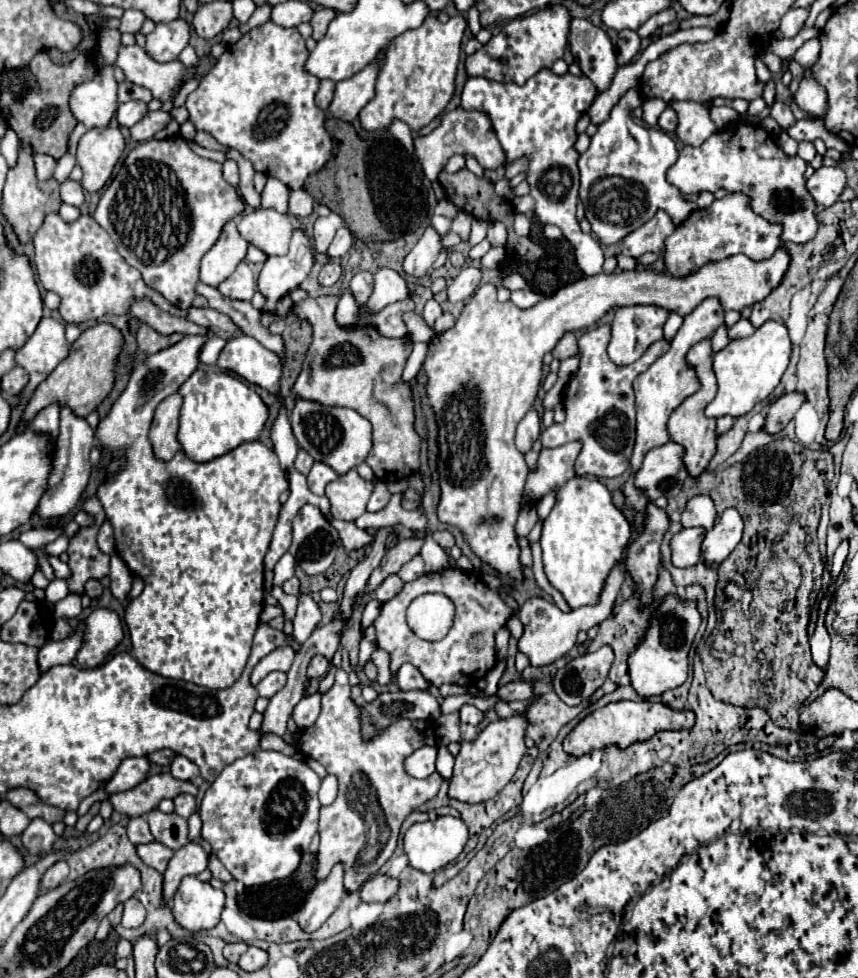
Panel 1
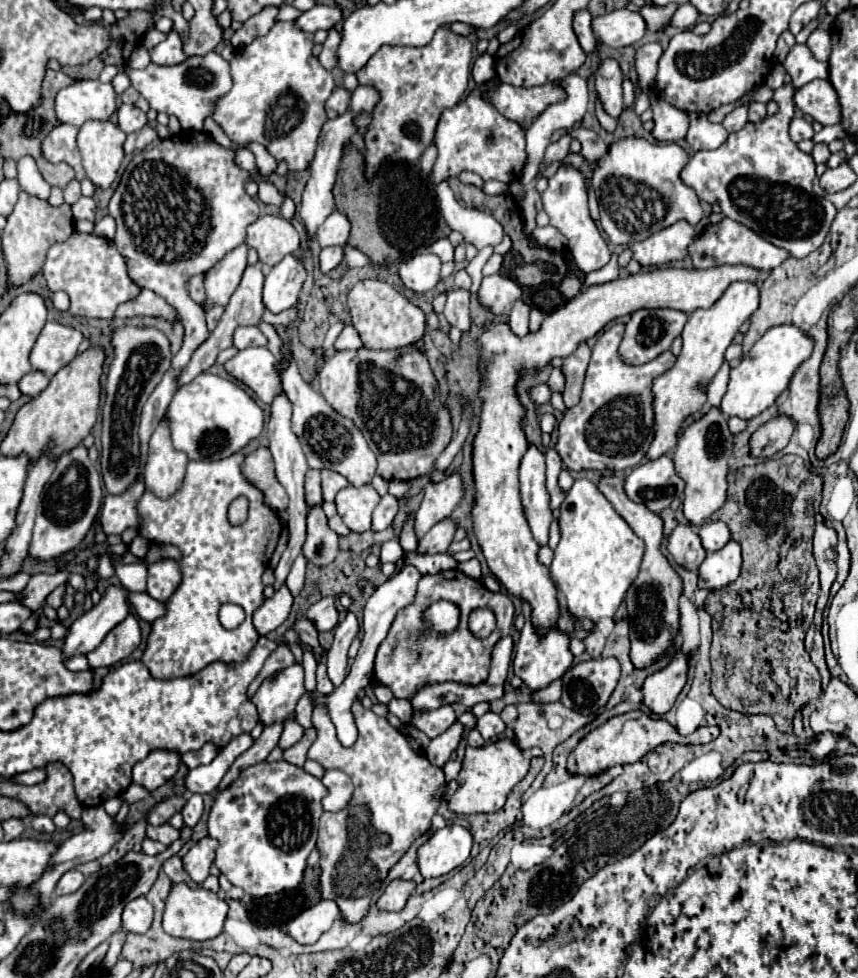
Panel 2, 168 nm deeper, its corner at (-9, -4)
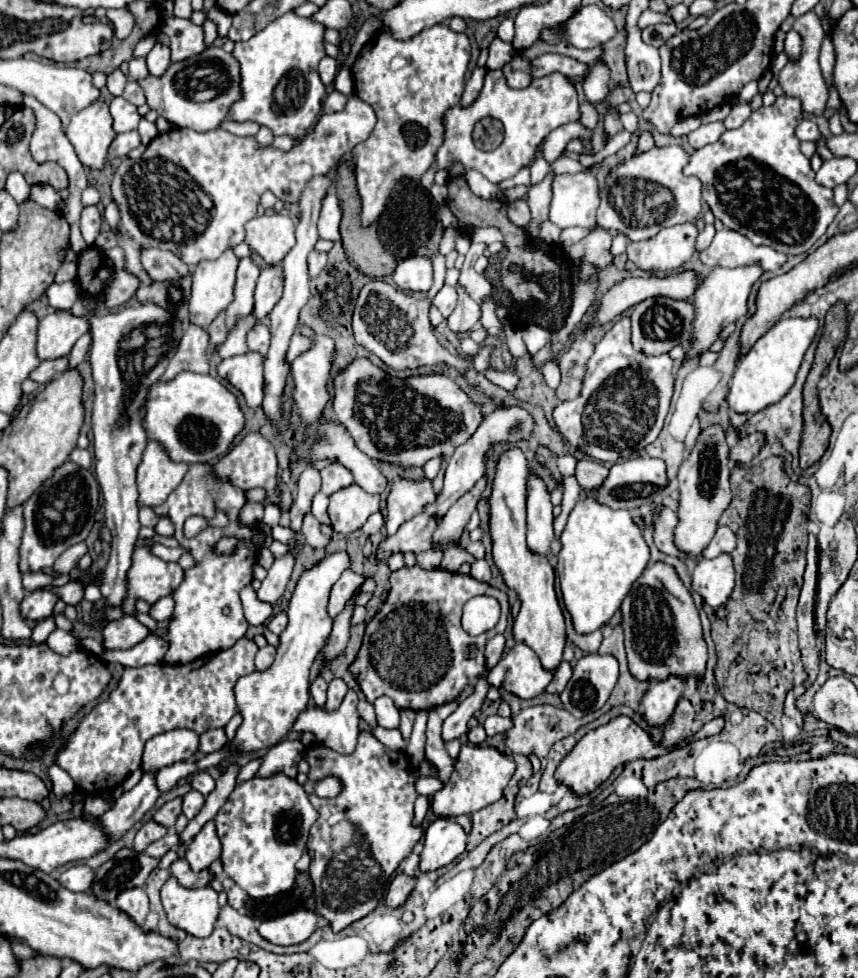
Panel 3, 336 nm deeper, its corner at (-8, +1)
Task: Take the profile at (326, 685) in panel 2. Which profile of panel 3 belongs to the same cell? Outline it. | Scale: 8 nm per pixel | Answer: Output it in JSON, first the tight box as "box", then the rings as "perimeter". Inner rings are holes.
{"box":[310,676,328,706],"perimeter":[[[318,676],[318,678],[312,682],[312,686],[310,686],[310,696],[312,696],[312,700],[314,700],[316,706],[324,706],[324,702],[326,702],[326,688],[328,688],[328,684],[324,682],[322,676]]]}

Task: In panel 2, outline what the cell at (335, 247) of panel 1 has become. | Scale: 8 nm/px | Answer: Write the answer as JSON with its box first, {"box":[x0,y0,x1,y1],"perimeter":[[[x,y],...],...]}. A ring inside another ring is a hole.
{"box":[319,245,343,273],"perimeter":[[[335,245],[335,247],[325,247],[319,255],[319,265],[323,273],[329,273],[331,269],[335,269],[341,261],[343,261],[343,245]]]}

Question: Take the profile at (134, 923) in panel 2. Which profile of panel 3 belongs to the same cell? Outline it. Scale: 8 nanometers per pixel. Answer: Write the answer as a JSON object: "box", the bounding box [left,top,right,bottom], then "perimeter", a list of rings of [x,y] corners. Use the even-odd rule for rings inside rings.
{"box":[114,888,150,924],"perimeter":[[[130,888],[130,890],[120,892],[120,896],[116,896],[114,904],[138,924],[144,924],[144,918],[150,910],[148,908],[148,896],[142,888]]]}

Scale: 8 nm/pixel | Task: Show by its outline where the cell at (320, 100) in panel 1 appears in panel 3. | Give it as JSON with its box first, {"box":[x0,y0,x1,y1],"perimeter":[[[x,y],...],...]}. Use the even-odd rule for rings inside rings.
{"box":[322,90,346,114],"perimeter":[[[332,90],[332,92],[324,98],[322,112],[324,112],[324,114],[334,114],[334,112],[344,110],[344,106],[346,106],[346,96],[340,94],[338,90]]]}

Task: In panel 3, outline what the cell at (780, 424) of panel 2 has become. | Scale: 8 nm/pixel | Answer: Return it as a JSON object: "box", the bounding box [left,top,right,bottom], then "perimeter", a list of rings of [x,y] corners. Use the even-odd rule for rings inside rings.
{"box":[730,434,764,464],"perimeter":[[[750,434],[746,438],[740,438],[734,448],[730,448],[730,460],[738,464],[748,464],[764,446],[764,436],[762,434]]]}

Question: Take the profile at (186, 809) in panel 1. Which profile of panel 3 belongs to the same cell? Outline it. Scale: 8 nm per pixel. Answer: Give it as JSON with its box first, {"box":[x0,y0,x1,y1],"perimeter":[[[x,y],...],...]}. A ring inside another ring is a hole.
{"box":[184,790,204,820],"perimeter":[[[190,790],[186,796],[184,796],[184,814],[186,814],[186,818],[188,820],[192,820],[198,812],[200,812],[200,808],[204,806],[204,796],[200,794],[200,792],[196,792],[196,790]]]}

